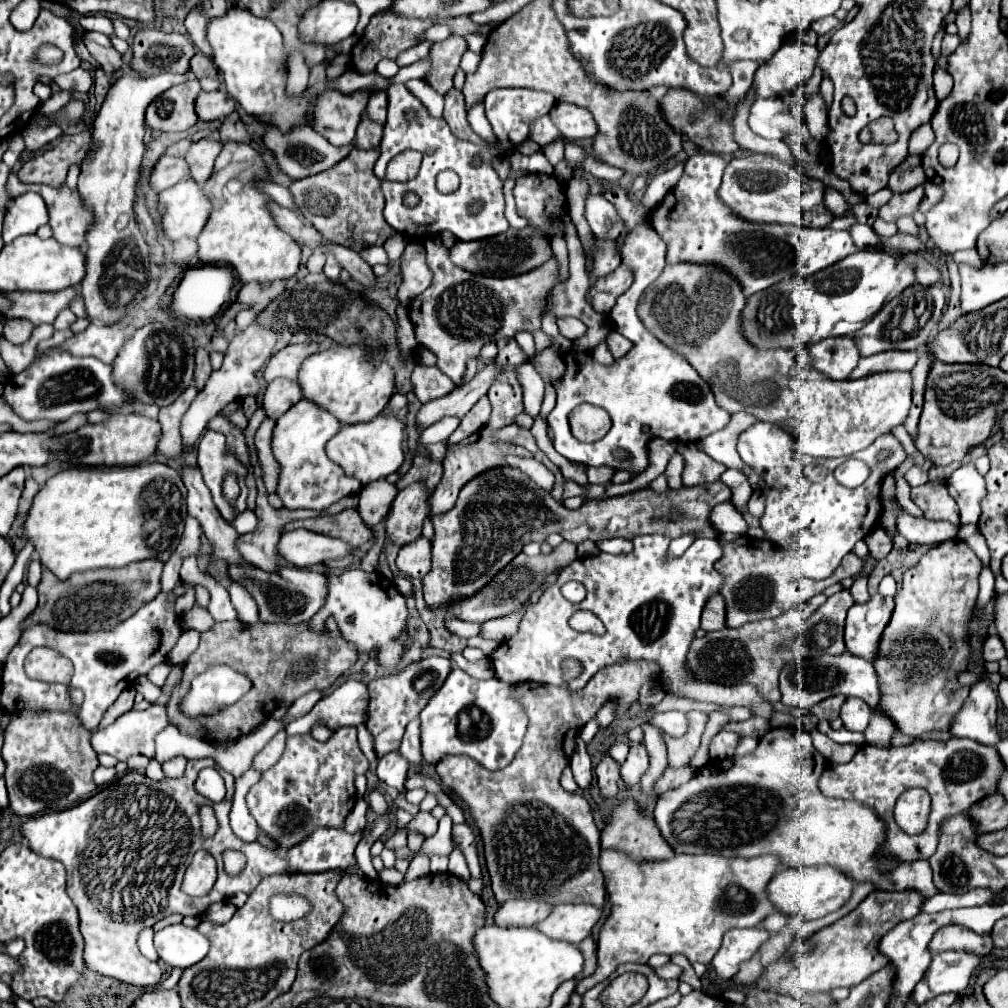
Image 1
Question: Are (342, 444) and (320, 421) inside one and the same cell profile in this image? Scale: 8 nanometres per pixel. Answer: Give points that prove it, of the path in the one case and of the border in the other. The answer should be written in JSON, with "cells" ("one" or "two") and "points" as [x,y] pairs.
{"cells":"two","points":[[341,425],[337,435],[326,444],[326,456],[331,460],[331,463],[337,464],[343,470],[343,475],[358,479],[363,485]]}

